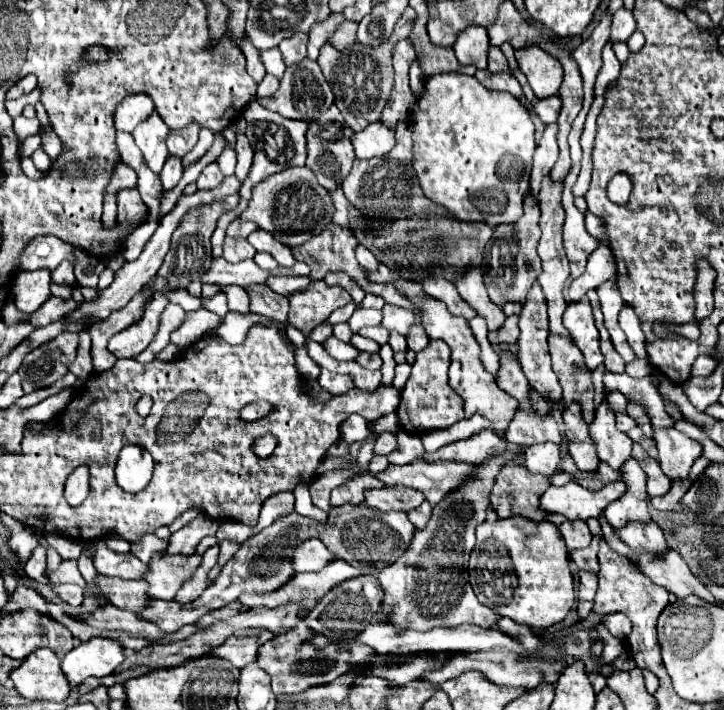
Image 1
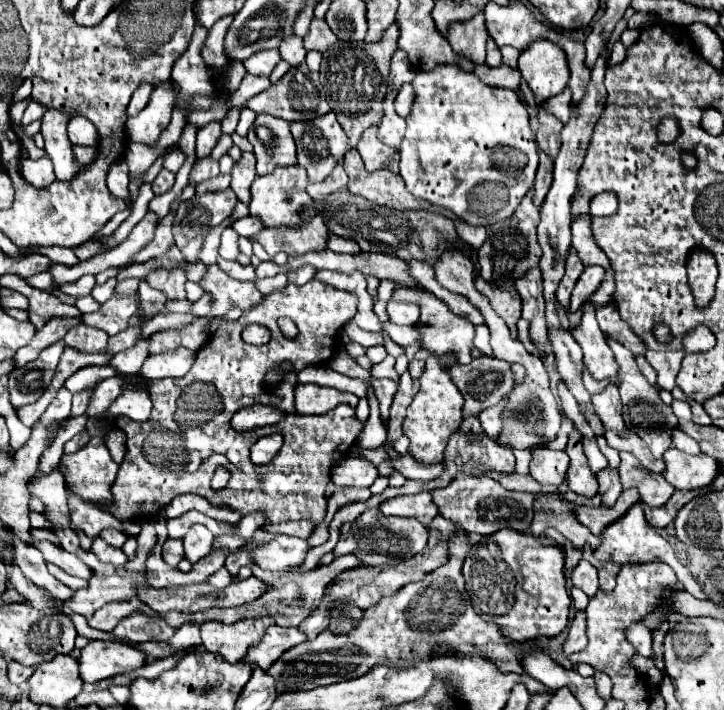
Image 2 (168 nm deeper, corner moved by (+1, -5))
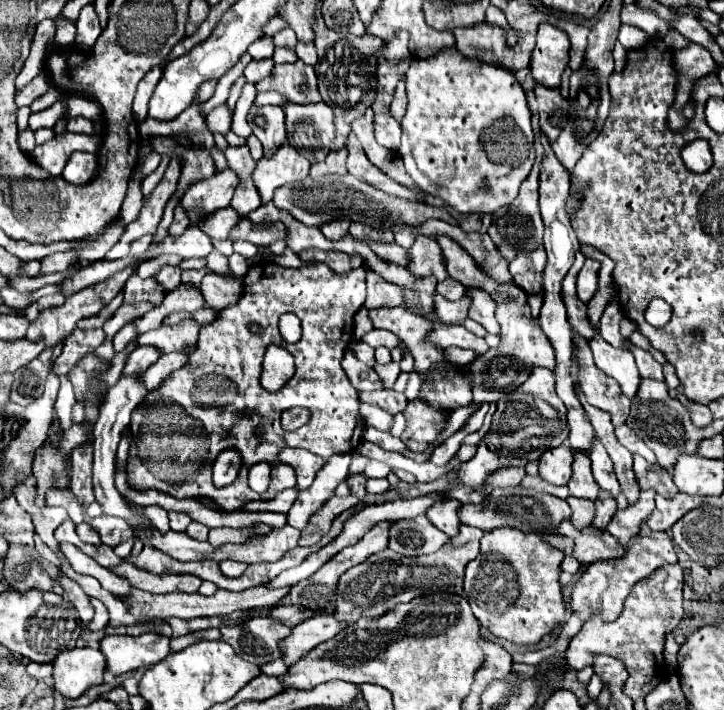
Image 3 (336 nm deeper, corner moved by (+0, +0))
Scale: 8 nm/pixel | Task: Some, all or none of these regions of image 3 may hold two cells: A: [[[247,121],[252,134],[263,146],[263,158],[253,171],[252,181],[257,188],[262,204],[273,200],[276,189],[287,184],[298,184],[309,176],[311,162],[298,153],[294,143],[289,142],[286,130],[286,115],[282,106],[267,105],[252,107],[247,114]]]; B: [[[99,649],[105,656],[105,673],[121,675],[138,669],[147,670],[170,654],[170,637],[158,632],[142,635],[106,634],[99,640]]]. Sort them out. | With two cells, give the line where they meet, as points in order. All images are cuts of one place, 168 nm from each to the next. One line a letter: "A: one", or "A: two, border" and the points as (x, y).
A: two, border (288, 141), (270, 157), (263, 158)
B: one

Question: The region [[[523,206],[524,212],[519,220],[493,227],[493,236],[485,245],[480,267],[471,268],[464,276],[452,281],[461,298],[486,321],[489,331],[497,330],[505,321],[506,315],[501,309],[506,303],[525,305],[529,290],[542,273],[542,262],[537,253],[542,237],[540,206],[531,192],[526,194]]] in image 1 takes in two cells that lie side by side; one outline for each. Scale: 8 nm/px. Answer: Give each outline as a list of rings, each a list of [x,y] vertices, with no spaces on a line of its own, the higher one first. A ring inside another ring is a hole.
[[[531,192],[526,194],[523,206],[524,212],[519,220],[493,227],[493,236],[487,241],[483,252],[480,269],[484,284],[491,302],[498,307],[504,307],[506,303],[525,305],[529,290],[542,273],[542,262],[537,253],[537,246],[542,237],[539,227],[540,206]]]
[[[480,267],[469,269],[461,278],[452,281],[461,298],[475,310],[477,316],[482,317],[489,331],[500,328],[506,319],[502,307],[491,302],[484,284],[484,276]]]

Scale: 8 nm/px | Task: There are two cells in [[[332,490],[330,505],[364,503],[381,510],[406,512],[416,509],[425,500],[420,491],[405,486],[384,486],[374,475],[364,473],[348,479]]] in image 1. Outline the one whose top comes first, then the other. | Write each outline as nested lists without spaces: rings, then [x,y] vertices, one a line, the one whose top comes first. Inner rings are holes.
[[[360,474],[348,479],[346,483],[342,483],[339,487],[333,488],[330,494],[330,505],[343,505],[352,503],[357,505],[364,503],[364,492],[367,488],[377,488],[384,486],[383,482],[372,474]]]
[[[380,486],[364,492],[364,504],[381,510],[406,512],[416,509],[423,500],[425,496],[420,491],[405,486]]]

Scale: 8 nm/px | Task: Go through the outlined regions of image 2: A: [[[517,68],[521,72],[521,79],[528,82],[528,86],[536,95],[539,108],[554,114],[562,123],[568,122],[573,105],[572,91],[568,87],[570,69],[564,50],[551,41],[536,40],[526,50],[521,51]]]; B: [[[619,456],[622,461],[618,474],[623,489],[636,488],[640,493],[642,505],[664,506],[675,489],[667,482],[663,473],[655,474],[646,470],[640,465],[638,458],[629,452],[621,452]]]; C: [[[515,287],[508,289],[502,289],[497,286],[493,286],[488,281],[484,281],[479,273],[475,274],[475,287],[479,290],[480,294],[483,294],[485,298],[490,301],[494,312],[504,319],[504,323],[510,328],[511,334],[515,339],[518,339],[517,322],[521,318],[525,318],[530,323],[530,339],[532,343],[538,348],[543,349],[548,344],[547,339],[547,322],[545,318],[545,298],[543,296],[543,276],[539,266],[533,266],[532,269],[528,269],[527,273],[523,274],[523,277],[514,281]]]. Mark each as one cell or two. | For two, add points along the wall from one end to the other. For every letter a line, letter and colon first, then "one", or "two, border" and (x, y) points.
A: two, border (567, 85), (561, 92), (539, 102)
B: one
C: two, border (515, 287), (514, 289), (520, 298), (521, 315)

